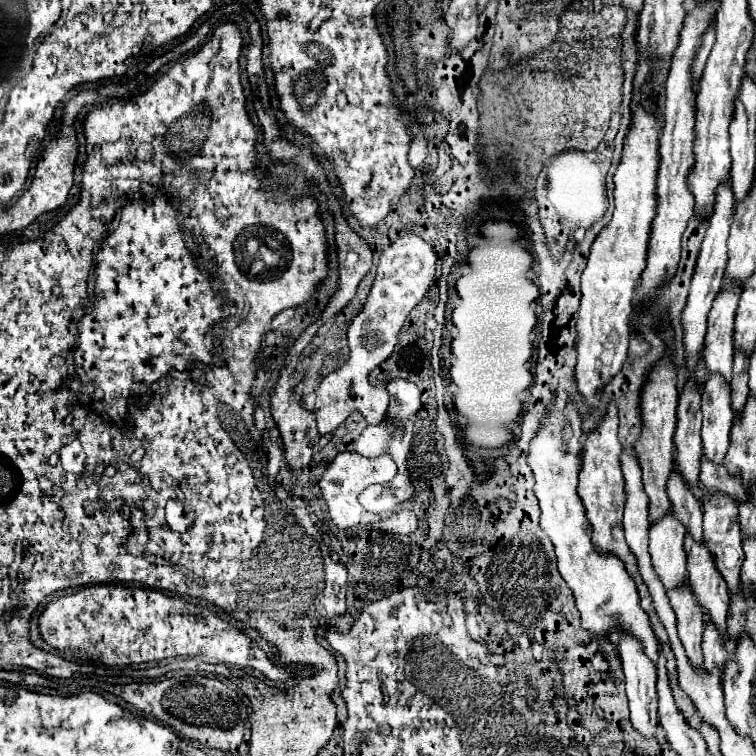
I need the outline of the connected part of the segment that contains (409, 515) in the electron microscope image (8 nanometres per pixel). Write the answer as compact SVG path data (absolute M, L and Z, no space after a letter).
M404 510L390 516L388 520L380 520L378 524L372 524L372 528L382 532L392 532L392 534L412 534L418 528L418 518L414 512Z

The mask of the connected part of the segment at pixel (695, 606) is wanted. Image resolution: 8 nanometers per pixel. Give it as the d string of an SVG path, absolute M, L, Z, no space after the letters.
M688 582L672 590L672 594L668 596L678 618L678 634L680 634L680 640L684 642L686 654L694 666L700 666L704 660L700 652L702 630L704 630L704 610L700 610L700 604L696 602L696 598L692 598L692 592L688 590Z

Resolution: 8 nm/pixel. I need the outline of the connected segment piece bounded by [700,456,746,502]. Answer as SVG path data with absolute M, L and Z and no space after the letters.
M704 456L700 458L700 462L702 462L700 480L708 490L722 490L730 494L736 502L746 500L744 486L740 486L740 482L736 482L736 478L732 478L732 474L728 474L724 466L712 466L712 462L704 462Z

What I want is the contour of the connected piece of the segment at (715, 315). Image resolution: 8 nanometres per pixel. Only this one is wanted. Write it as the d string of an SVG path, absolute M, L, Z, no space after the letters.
M722 286L708 314L708 332L704 360L708 372L720 372L726 380L732 376L732 322L740 300L736 286Z

